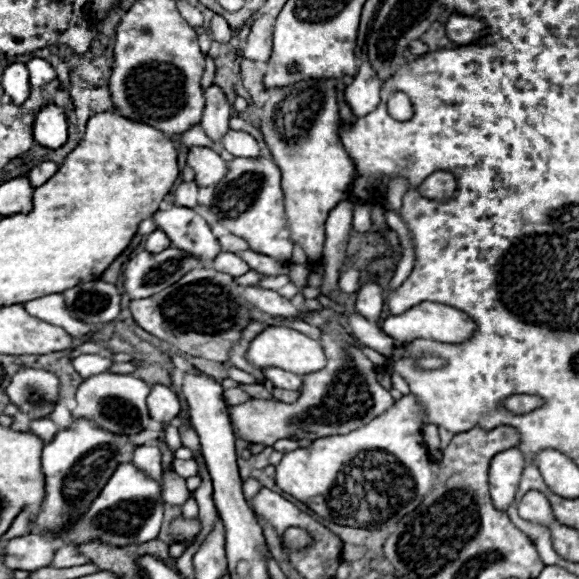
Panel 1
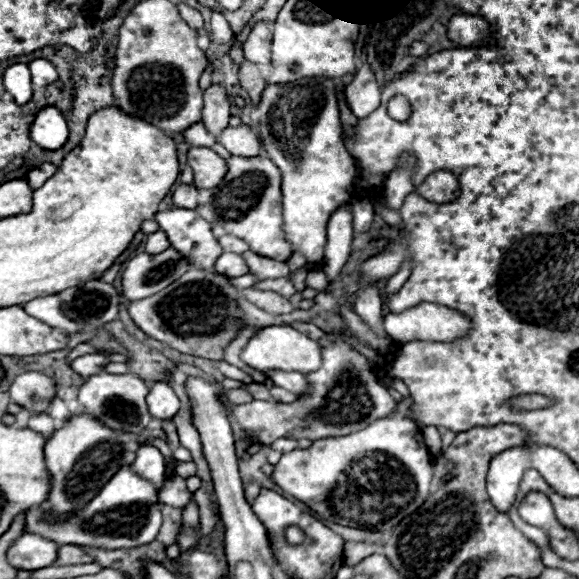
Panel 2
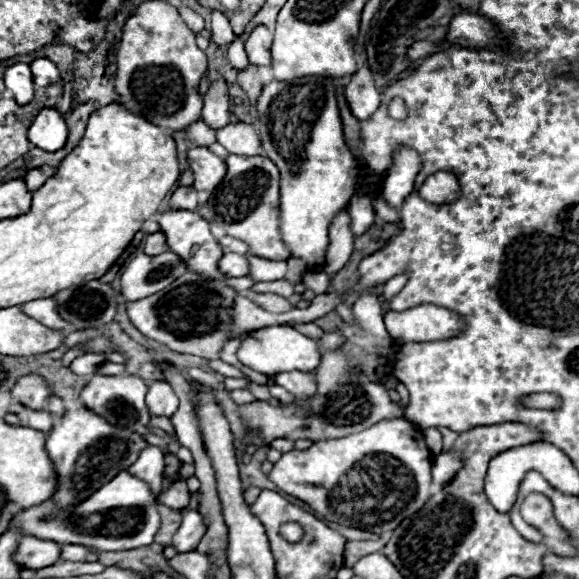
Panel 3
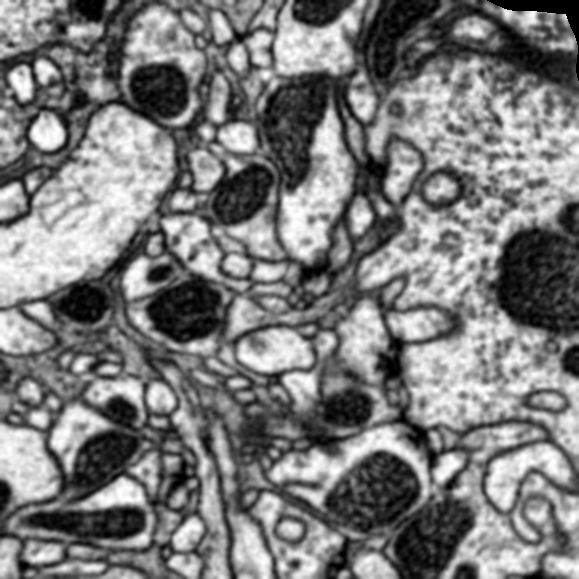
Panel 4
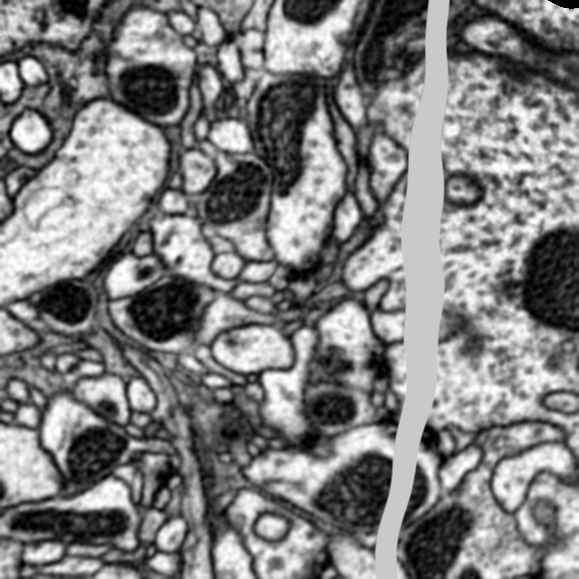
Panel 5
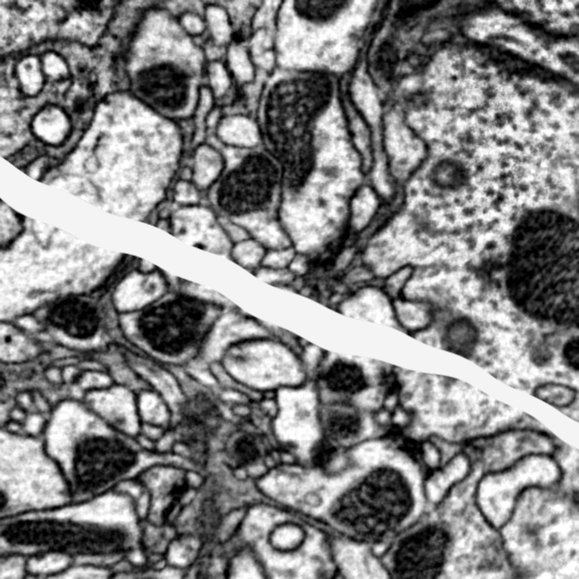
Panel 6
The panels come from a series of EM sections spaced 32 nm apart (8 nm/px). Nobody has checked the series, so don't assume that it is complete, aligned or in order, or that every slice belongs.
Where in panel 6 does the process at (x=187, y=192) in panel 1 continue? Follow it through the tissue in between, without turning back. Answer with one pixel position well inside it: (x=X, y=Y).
(x=187, y=195)

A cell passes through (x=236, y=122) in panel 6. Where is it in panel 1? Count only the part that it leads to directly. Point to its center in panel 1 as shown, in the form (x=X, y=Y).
(x=239, y=143)

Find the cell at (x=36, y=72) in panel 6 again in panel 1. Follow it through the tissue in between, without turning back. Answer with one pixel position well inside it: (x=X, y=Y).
(x=15, y=81)

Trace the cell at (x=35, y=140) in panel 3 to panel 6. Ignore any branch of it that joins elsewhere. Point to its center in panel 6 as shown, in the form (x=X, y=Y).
(x=51, y=126)

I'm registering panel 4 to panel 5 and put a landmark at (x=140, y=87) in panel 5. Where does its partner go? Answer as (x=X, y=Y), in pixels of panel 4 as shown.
(x=152, y=88)

